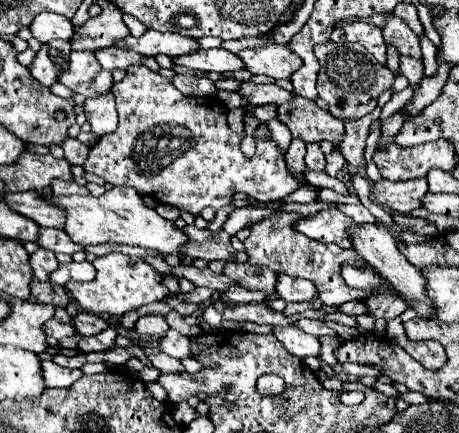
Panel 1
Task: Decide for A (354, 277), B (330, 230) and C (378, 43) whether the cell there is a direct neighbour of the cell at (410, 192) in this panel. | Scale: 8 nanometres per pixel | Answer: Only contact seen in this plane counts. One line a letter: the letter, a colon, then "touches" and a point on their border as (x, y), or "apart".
A: apart
B: apart
C: apart

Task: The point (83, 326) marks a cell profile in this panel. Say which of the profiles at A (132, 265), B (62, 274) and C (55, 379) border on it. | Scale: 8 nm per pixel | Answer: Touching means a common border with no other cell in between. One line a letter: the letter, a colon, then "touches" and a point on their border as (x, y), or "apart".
A: touches (91, 312)
B: apart
C: apart

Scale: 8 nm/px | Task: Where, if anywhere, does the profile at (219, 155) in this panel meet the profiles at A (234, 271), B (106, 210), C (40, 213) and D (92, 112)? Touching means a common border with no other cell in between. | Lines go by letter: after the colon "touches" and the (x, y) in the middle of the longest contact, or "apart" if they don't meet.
A: apart
B: touches (128, 186)
C: apart
D: touches (117, 115)

